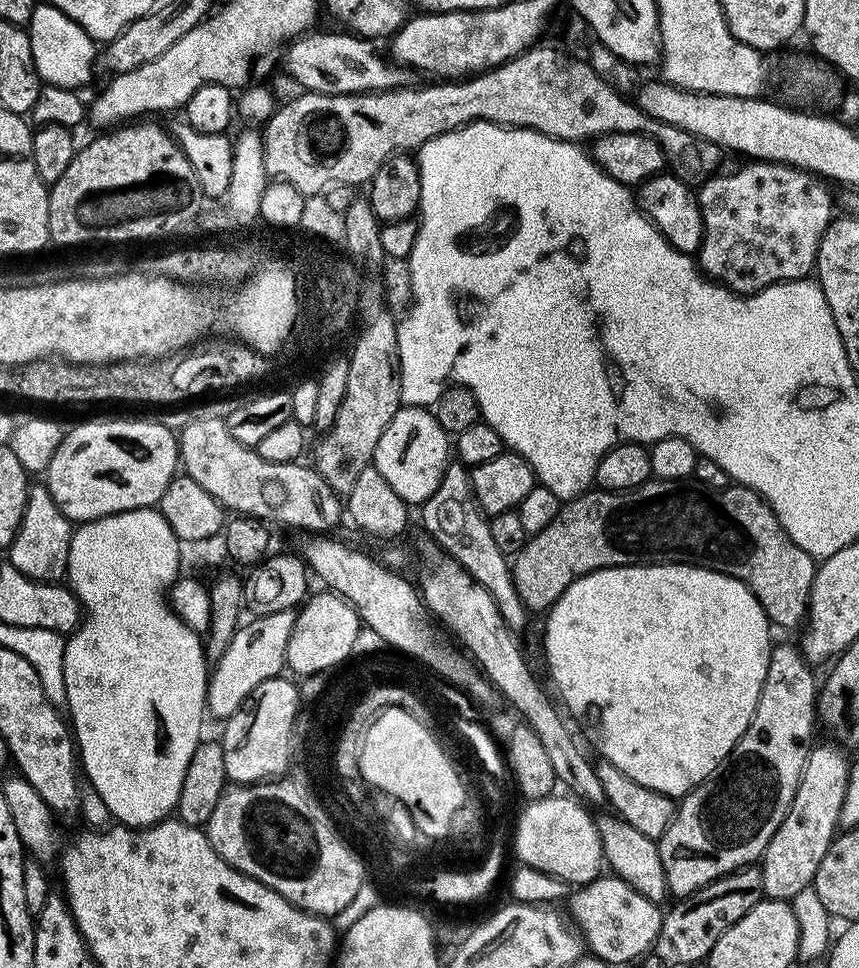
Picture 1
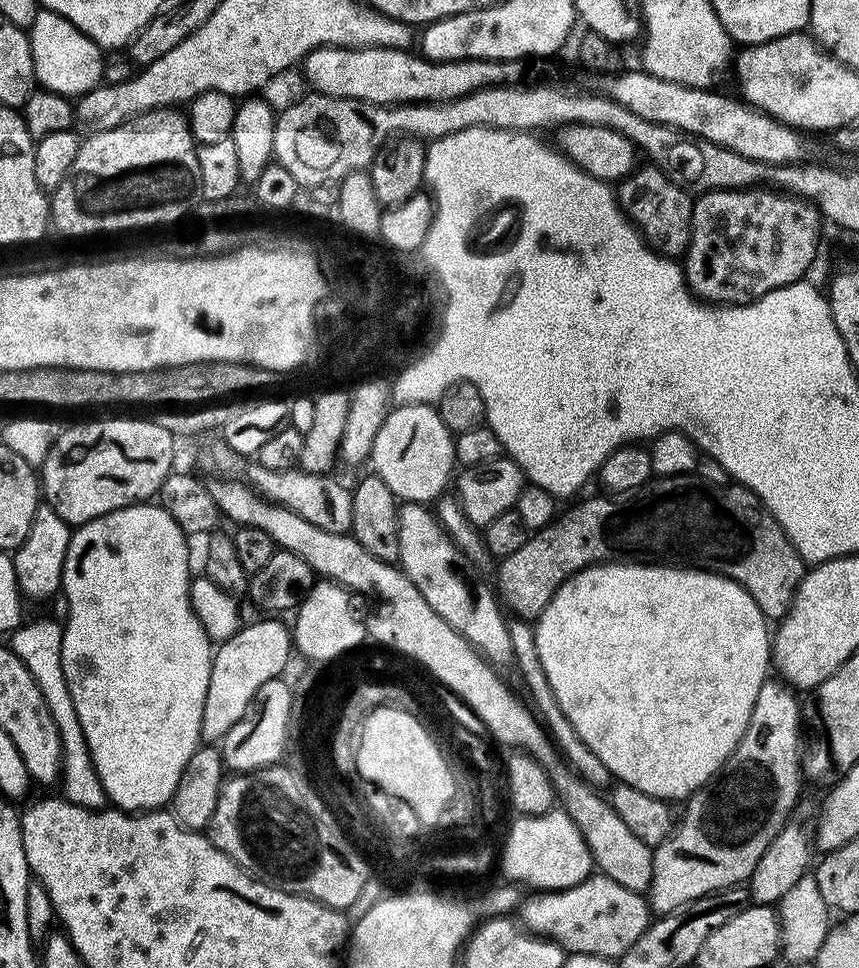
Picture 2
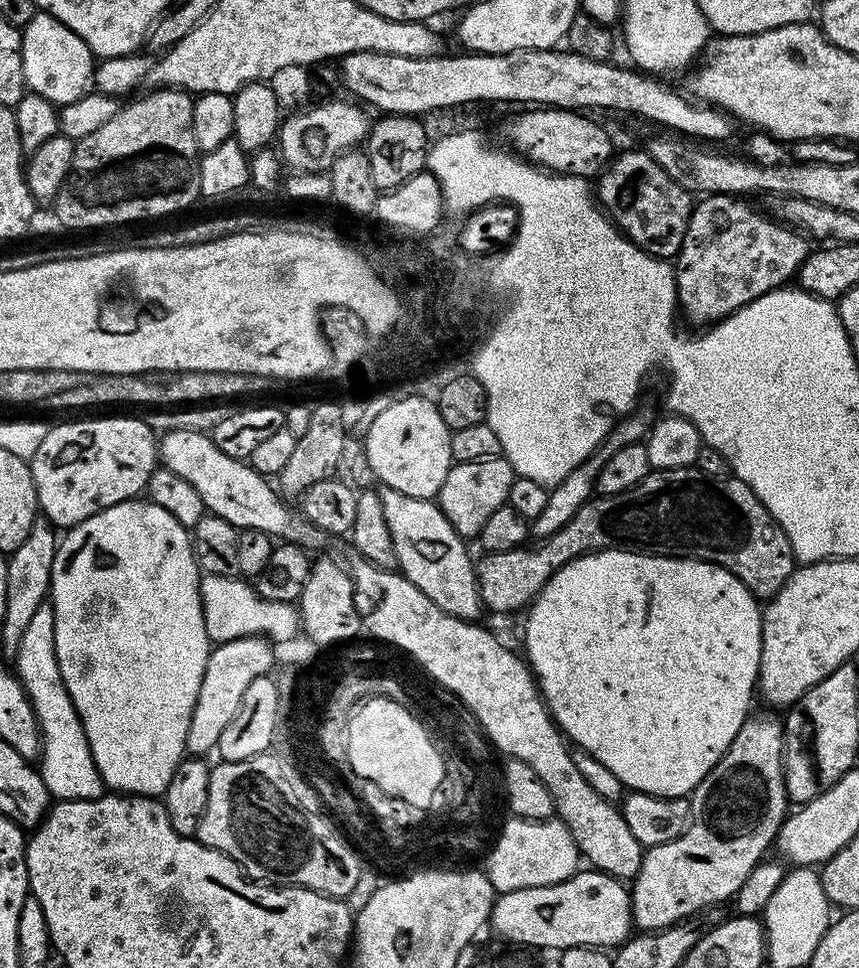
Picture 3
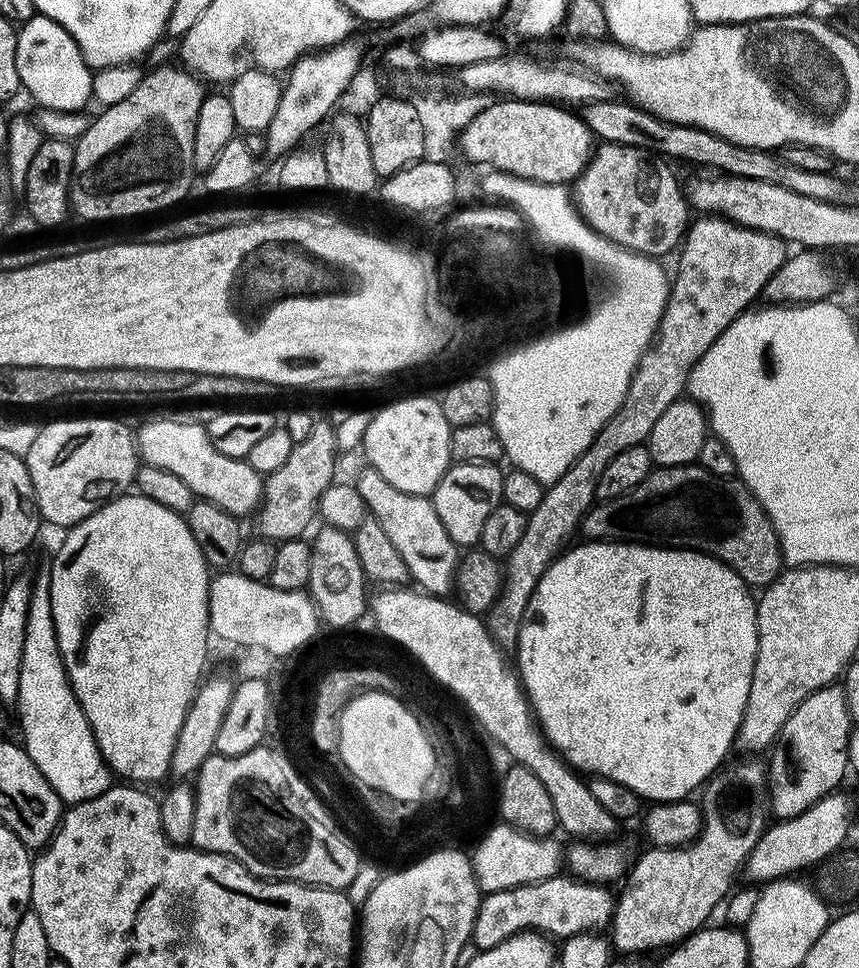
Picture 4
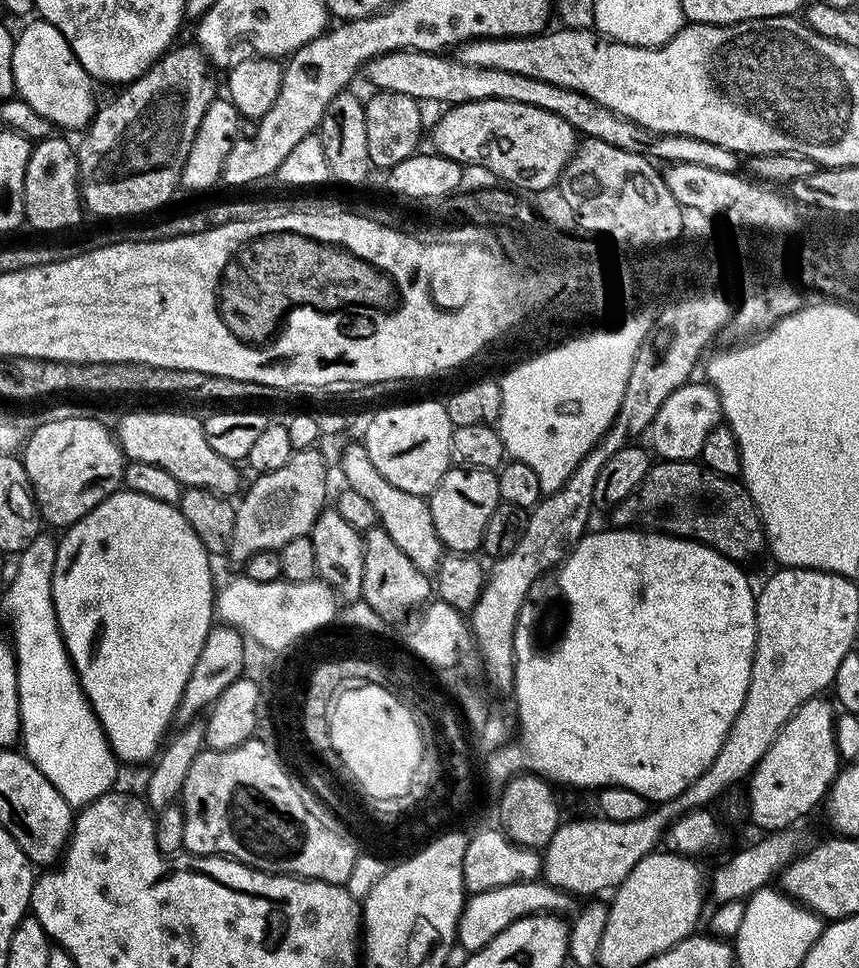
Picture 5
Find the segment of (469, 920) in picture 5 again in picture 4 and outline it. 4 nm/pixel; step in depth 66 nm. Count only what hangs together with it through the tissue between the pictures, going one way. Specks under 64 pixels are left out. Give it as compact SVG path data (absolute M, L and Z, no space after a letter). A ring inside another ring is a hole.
M557 874L549 880L539 880L537 884L489 892L481 899L471 943L483 950L506 942L506 938L519 932L535 930L549 938L563 938L579 932L607 929L614 911L614 896L608 891L603 884L589 884L568 874Z

